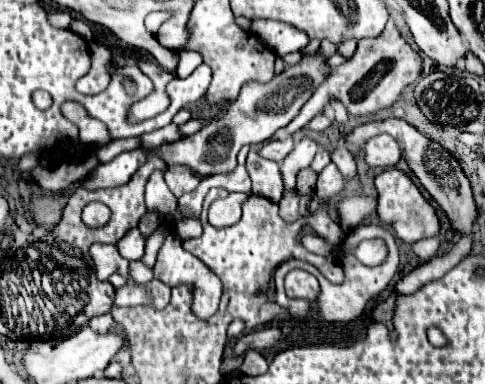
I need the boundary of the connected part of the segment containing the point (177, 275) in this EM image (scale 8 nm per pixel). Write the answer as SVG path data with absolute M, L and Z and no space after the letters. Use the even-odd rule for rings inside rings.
M168 229L168 237L160 248L152 270L156 279L160 279L162 283L166 283L170 287L178 287L178 285L192 287L192 313L196 317L210 319L218 311L218 303L220 303L220 295L222 295L222 281L200 259L196 259L192 253L182 249L182 239L178 237L178 233L174 229Z

